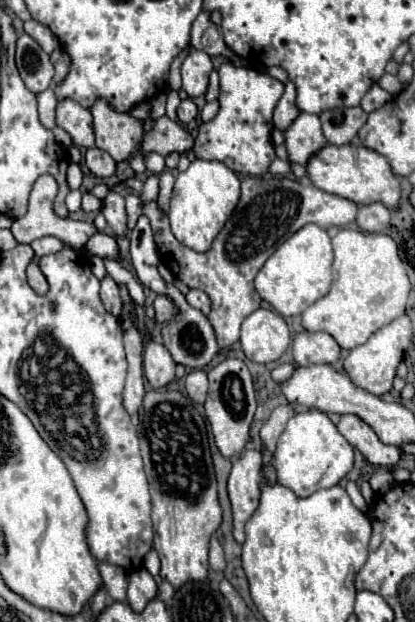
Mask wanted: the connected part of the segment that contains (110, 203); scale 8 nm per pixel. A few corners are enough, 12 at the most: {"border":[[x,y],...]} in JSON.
{"border":[[110,191],[102,213],[116,237],[126,237],[124,197]]}

